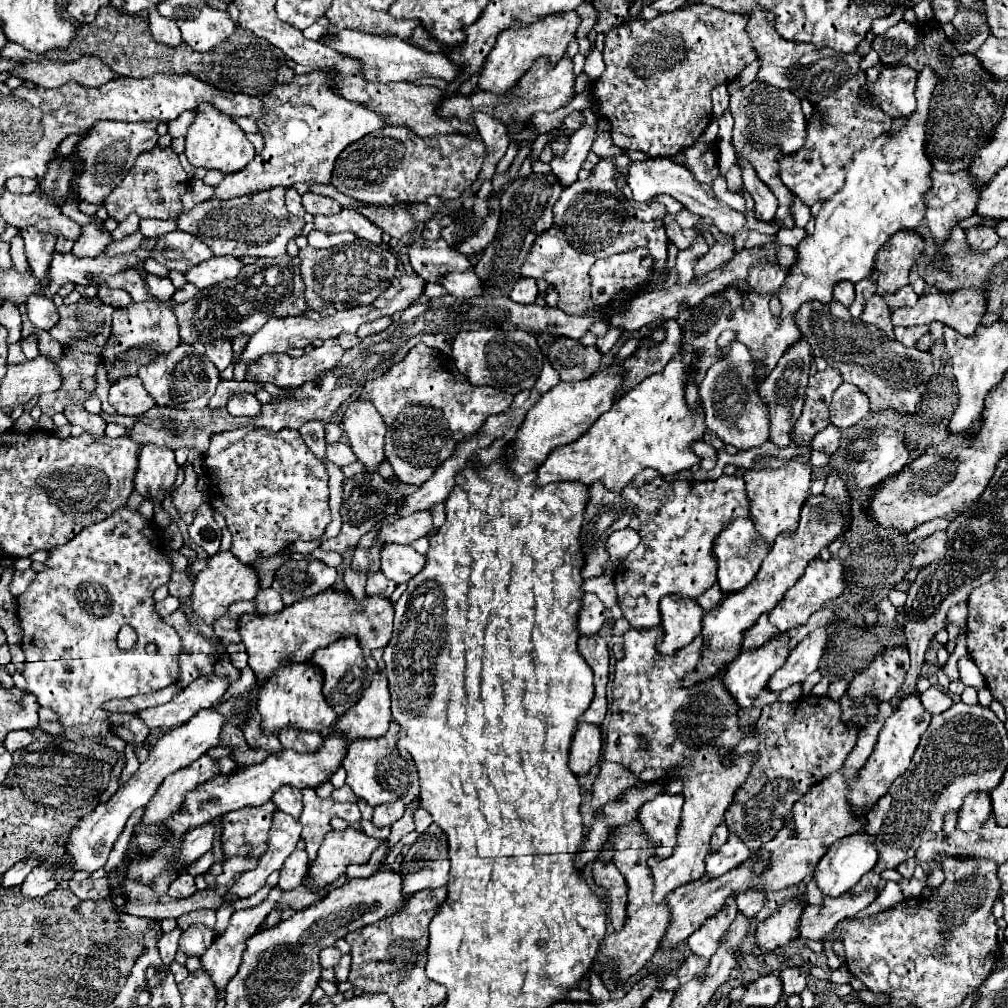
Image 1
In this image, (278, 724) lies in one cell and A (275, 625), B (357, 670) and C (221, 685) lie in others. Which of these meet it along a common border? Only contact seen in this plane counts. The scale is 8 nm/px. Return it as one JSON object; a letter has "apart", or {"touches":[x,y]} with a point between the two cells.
{"A":{"touches":[272,676]},"B":{"touches":[321,688]},"C":"apart"}

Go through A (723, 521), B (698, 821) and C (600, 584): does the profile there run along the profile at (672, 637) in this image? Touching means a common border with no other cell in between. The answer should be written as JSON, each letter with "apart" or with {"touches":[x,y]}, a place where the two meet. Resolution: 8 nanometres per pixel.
{"A":{"touches":[667,595]},"B":{"touches":[677,649]},"C":"apart"}

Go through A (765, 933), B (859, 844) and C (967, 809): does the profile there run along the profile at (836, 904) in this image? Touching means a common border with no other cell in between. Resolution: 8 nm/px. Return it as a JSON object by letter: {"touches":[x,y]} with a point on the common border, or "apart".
{"A":{"touches":[798,920]},"B":{"touches":[837,895]},"C":"apart"}

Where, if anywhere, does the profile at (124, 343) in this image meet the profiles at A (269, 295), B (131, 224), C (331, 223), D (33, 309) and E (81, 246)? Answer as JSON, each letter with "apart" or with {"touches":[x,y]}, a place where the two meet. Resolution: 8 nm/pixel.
{"A":{"touches":[178,323]},"B":"apart","C":"apart","D":"apart","E":"apart"}

